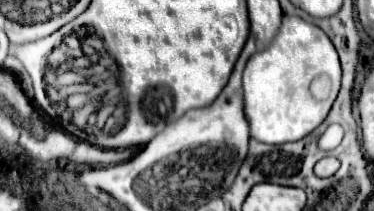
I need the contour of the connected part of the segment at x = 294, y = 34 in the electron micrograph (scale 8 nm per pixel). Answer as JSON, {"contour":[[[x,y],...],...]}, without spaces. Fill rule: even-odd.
{"contour":[[[282,17],[282,25],[270,45],[258,53],[254,53],[244,69],[242,89],[244,89],[244,115],[250,125],[250,137],[254,137],[260,143],[288,143],[288,141],[300,141],[308,133],[312,133],[328,115],[338,89],[340,89],[340,59],[338,53],[328,39],[328,35],[304,21],[302,17]]]}

